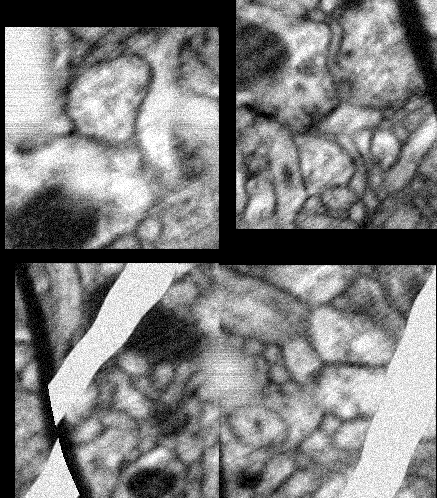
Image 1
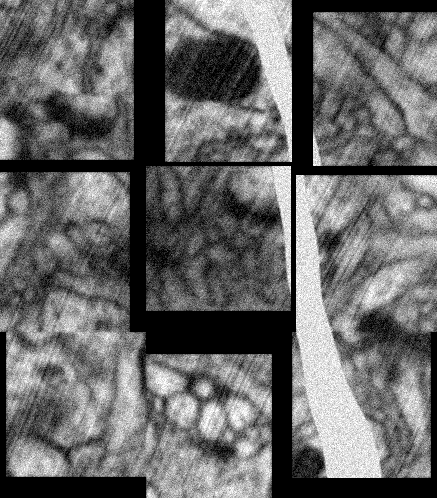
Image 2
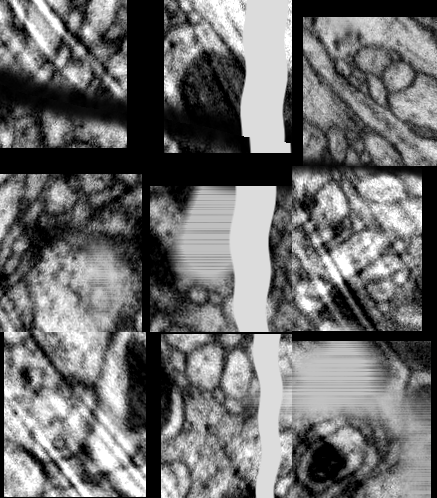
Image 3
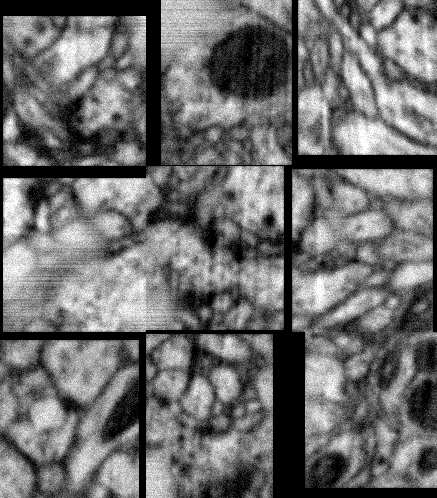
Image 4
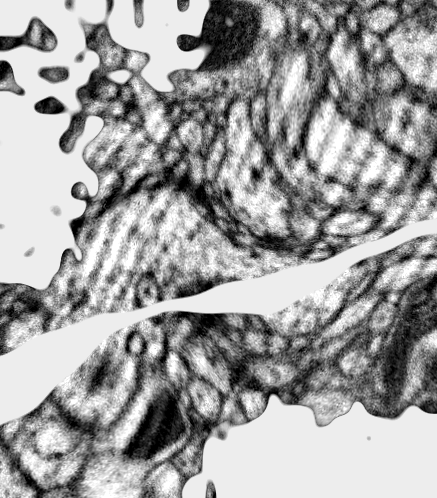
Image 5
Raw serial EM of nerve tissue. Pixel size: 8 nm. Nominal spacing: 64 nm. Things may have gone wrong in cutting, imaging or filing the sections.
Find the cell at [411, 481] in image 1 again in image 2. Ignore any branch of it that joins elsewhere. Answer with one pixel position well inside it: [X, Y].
[383, 289]

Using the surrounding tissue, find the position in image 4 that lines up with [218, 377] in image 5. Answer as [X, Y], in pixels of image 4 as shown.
[186, 365]

